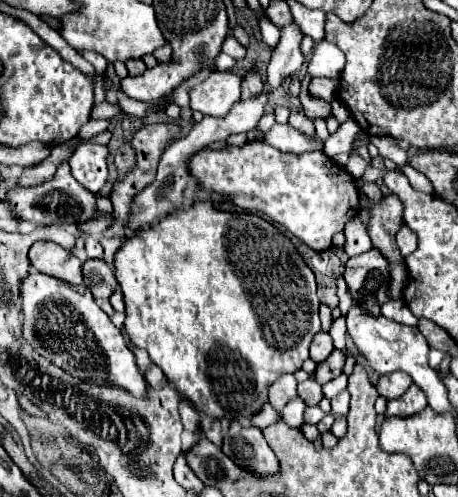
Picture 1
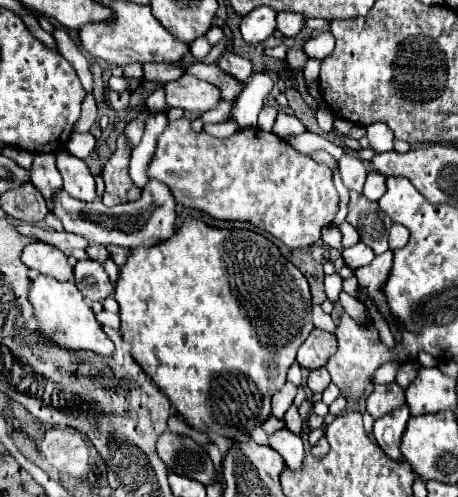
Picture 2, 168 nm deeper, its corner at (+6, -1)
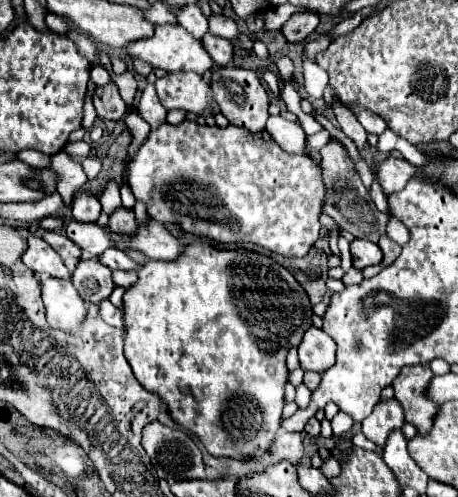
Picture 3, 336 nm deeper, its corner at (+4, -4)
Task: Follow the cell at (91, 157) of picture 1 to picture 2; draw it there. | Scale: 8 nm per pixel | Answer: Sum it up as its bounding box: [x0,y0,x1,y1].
[56,152,96,202]

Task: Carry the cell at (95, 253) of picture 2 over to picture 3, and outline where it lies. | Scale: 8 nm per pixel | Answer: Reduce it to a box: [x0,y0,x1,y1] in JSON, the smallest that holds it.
[98,249,140,269]

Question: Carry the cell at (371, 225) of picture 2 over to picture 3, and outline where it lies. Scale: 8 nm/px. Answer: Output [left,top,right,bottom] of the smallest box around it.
[320,139,390,243]

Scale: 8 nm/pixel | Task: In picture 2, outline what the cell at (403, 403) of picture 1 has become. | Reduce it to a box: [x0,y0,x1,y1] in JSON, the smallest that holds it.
[374,406,410,460]

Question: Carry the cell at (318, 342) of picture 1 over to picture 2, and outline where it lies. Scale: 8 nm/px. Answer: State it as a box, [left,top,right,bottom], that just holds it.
[298,328,336,370]

